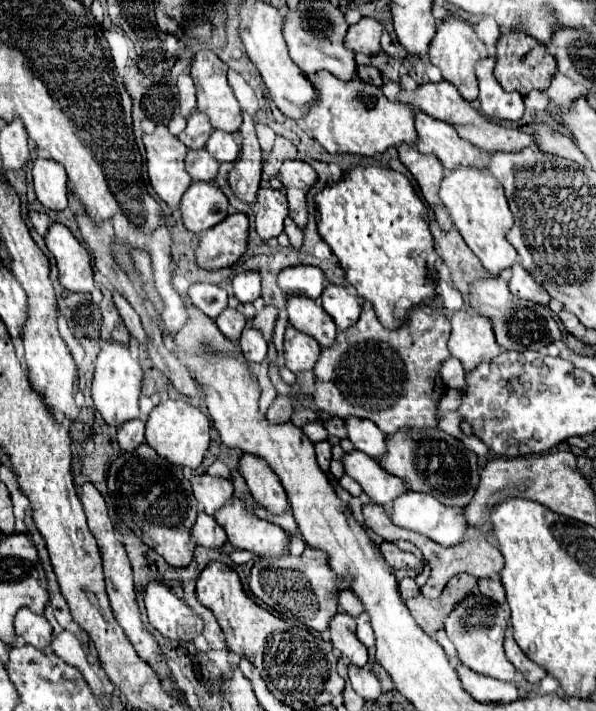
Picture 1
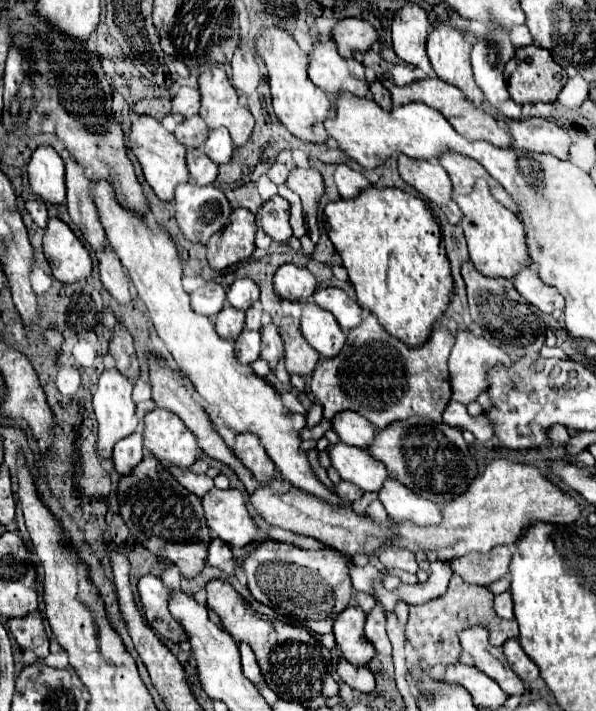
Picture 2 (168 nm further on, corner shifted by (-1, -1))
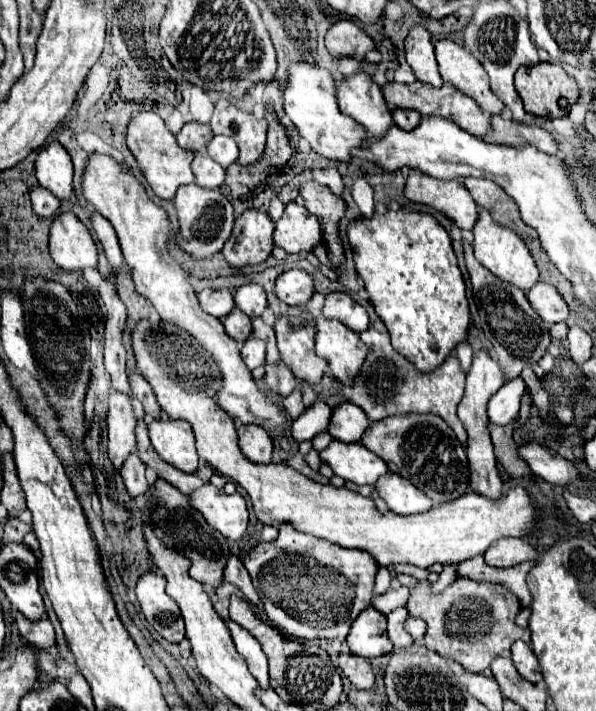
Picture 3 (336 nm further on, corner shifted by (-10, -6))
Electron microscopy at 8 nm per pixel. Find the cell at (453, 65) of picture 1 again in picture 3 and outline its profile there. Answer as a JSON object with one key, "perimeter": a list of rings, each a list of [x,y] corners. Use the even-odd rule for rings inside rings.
{"perimeter":[[[440,39],[436,41],[436,59],[442,79],[478,101],[482,111],[498,115],[504,109],[504,103],[490,91],[484,67],[468,49],[452,39]]]}

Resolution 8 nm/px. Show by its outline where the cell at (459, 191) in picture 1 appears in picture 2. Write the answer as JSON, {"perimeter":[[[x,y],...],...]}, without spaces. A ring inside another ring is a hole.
{"perimeter":[[[485,182],[477,184],[471,194],[453,196],[453,198],[463,210],[461,228],[467,238],[473,266],[483,276],[489,278],[499,278],[499,276],[513,278],[529,262],[529,250],[527,250],[527,240],[525,240],[525,230],[521,220],[489,194],[489,186]]]}

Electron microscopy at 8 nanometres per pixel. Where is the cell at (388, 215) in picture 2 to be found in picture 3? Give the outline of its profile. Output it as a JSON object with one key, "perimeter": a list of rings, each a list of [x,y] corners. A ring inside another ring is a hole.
{"perimeter":[[[388,209],[386,213],[374,213],[370,219],[358,217],[350,221],[346,235],[354,253],[356,271],[364,281],[370,303],[388,327],[394,347],[398,353],[406,355],[420,371],[432,371],[432,367],[438,367],[452,353],[452,349],[466,339],[470,325],[466,285],[446,229],[438,225],[430,213],[412,209]]]}

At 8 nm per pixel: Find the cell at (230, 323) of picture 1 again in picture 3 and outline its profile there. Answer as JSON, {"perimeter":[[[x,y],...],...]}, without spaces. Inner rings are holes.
{"perimeter":[[[238,309],[230,311],[230,315],[226,315],[222,319],[222,323],[224,323],[226,333],[234,341],[238,341],[238,343],[244,343],[250,337],[250,333],[252,333],[252,321],[250,321],[250,317],[246,313],[238,311]]]}

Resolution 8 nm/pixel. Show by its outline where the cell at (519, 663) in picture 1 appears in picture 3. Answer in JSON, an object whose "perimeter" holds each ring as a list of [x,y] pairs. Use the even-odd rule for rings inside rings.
{"perimeter":[[[516,641],[512,645],[512,661],[518,669],[518,673],[528,679],[530,683],[538,683],[542,681],[542,671],[540,671],[540,663],[536,659],[536,655],[532,653],[530,645],[524,641]]]}

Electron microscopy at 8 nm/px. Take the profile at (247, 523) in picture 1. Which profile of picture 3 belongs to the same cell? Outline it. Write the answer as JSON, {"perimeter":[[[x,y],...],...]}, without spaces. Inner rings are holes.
{"perimeter":[[[206,483],[202,491],[194,491],[190,503],[194,503],[194,509],[202,511],[204,519],[212,527],[216,527],[216,531],[220,531],[226,539],[240,541],[246,535],[248,509],[240,493],[226,495],[222,489]]]}

